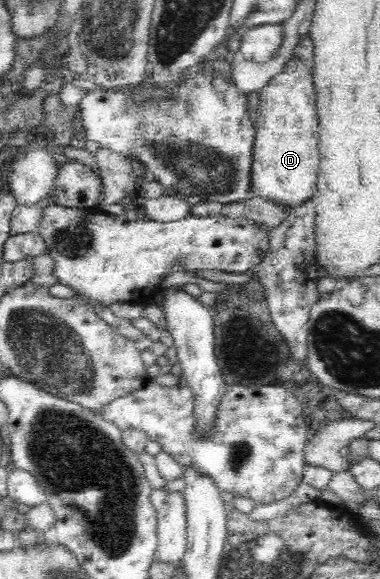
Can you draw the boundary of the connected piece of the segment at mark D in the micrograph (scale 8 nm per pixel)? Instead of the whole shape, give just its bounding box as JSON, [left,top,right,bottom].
[251,57,320,205]

